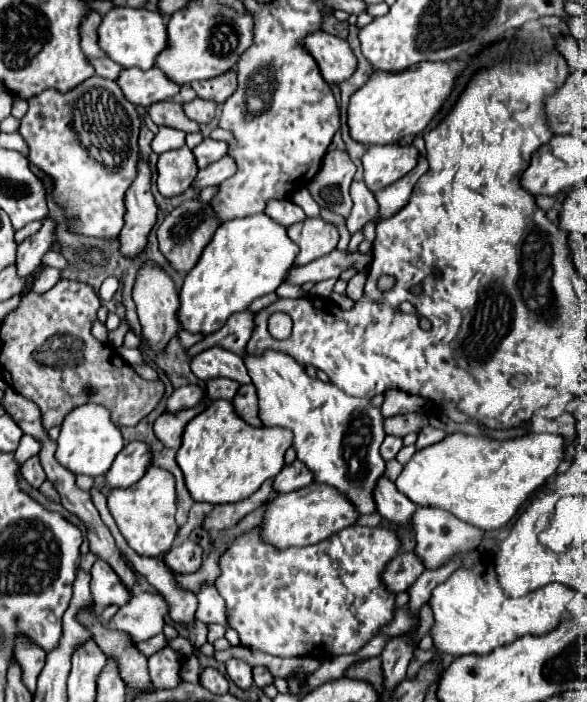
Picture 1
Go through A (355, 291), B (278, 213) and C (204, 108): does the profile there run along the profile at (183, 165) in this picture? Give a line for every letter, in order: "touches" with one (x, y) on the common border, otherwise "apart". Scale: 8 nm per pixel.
A: apart
B: apart
C: apart

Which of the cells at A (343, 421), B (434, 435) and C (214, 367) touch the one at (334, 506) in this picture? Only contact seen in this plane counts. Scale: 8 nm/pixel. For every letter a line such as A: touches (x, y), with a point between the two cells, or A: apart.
A: touches (340, 494)
B: apart
C: apart

